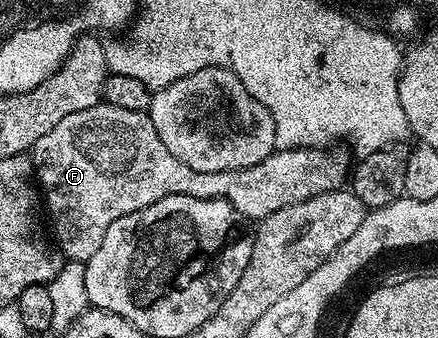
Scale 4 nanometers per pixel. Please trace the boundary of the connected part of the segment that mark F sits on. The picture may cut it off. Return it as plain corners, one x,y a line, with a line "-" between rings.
100,103
85,111
65,115
65,119
61,119
49,135
41,135
41,139
37,139
29,156
35,165
35,179
45,202
54,244
67,261
85,263
95,254
97,247
101,247
101,239
105,239
105,231
114,221
125,215
133,215
133,211
141,211
157,203
157,199
165,199
169,195
228,201
248,222
258,223
264,217
273,215
273,211
281,211
281,207
293,207
293,203
338,189
348,180
349,165
347,169
345,154
331,152
335,151
280,149
253,167
237,171
193,171
193,167
185,167
185,163
181,163
177,155
172,155
165,143
161,143
161,135
157,135
157,127
153,127
147,113
125,111
125,107

